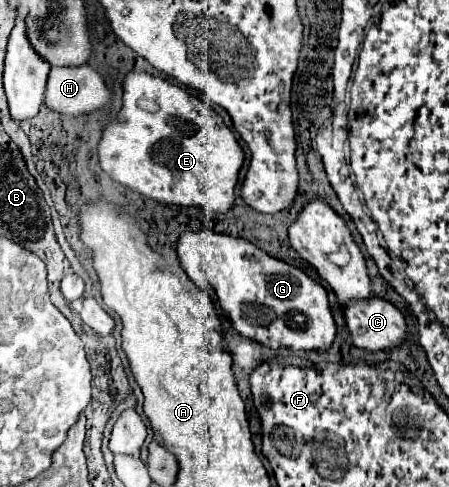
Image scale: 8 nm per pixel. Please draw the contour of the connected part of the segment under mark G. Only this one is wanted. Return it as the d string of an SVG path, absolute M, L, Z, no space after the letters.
M215 230L207 232L183 232L177 240L177 256L181 268L195 282L197 288L209 284L217 296L217 302L223 314L233 322L235 330L259 344L265 344L273 350L291 348L291 350L321 350L329 348L335 338L335 322L331 316L327 290L313 278L309 278L301 268L291 266L279 258L269 256L253 242L245 238L235 238L229 234L219 234Z

